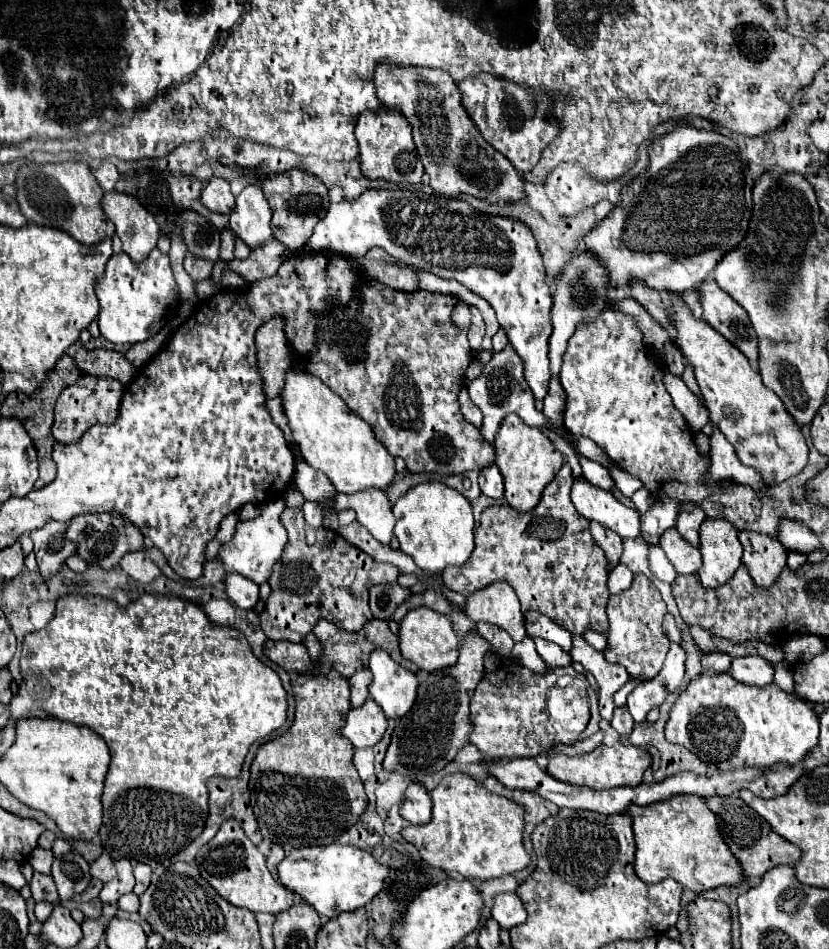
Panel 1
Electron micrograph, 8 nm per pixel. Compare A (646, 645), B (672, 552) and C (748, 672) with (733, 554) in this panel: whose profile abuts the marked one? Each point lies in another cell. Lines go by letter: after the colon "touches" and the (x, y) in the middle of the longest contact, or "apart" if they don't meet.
A: apart
B: touches (701, 560)
C: apart

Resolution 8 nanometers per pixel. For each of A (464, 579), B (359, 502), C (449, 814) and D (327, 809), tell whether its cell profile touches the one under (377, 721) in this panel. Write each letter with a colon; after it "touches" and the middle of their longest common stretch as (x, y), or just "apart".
A: apart
B: apart
C: apart
D: touches (343, 734)

